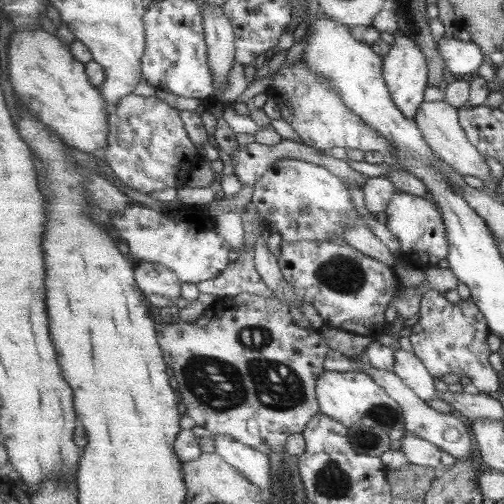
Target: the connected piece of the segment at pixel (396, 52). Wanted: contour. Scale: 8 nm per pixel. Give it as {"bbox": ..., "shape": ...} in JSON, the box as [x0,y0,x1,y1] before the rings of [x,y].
{"bbox":[383,31,430,120],"shape":[[[398,31],[394,36],[394,43],[385,57],[383,73],[387,87],[391,91],[395,104],[399,106],[399,110],[409,120],[415,120],[415,116],[418,115],[419,108],[424,102],[423,92],[425,92],[427,85],[430,85],[430,69],[426,54],[413,38]]]}

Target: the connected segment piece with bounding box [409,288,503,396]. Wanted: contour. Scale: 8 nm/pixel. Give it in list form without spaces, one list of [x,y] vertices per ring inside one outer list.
[[[431,288],[421,298],[418,322],[412,326],[409,338],[414,353],[426,364],[431,376],[440,378],[449,373],[467,376],[479,392],[496,396],[503,388],[503,380],[490,361],[491,351],[487,346],[490,333],[490,327],[483,311],[479,310],[479,305],[473,300],[461,300],[457,305],[453,305],[443,293]]]

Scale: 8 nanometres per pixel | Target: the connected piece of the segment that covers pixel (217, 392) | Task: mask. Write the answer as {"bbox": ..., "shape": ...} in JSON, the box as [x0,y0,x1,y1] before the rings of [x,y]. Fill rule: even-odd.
{"bbox":[157,293,330,455],"shape":[[[249,293],[226,297],[223,304],[205,310],[199,320],[157,325],[159,342],[177,378],[177,391],[187,408],[186,414],[206,432],[229,435],[268,455],[285,451],[290,436],[302,433],[321,411],[317,386],[319,377],[326,371],[330,345],[319,330],[297,326],[291,308],[279,297]]]}

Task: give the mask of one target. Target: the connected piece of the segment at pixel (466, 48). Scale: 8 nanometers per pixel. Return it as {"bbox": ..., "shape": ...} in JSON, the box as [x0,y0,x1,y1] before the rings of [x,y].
{"bbox":[438,37,485,75],"shape":[[[441,37],[438,41],[439,52],[442,53],[449,71],[455,75],[472,75],[485,63],[485,54],[475,42],[463,42],[453,37],[449,40]]]}

